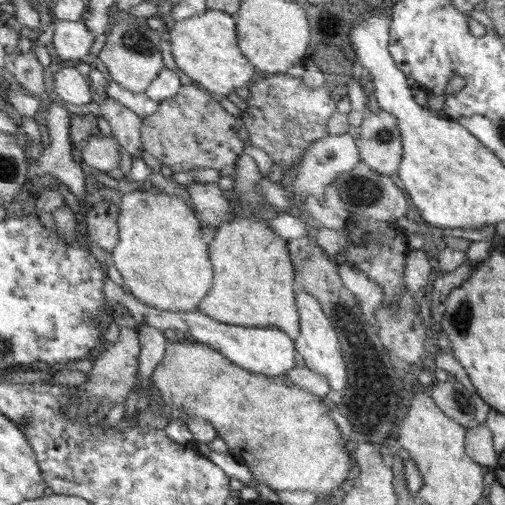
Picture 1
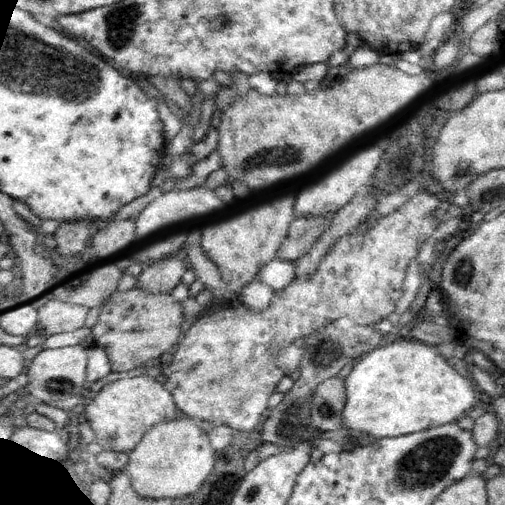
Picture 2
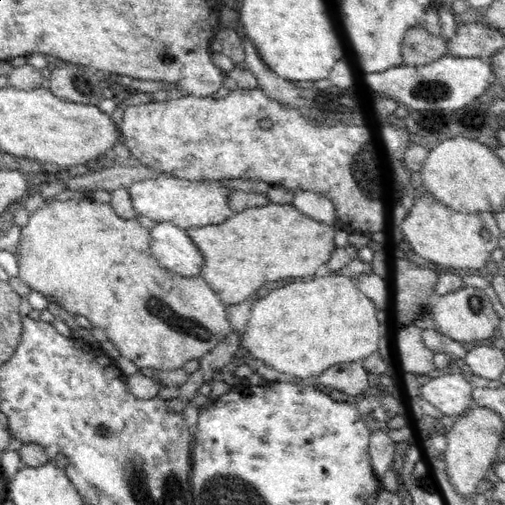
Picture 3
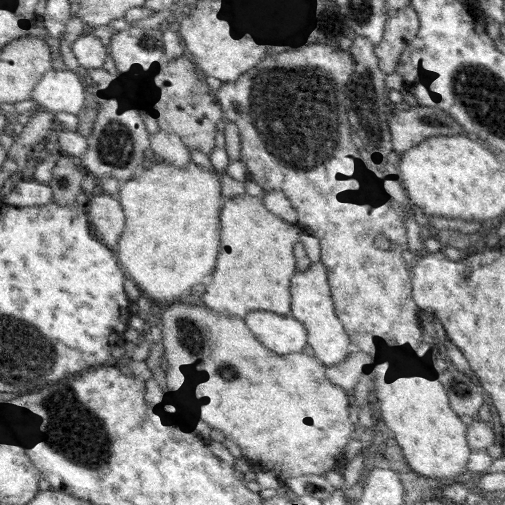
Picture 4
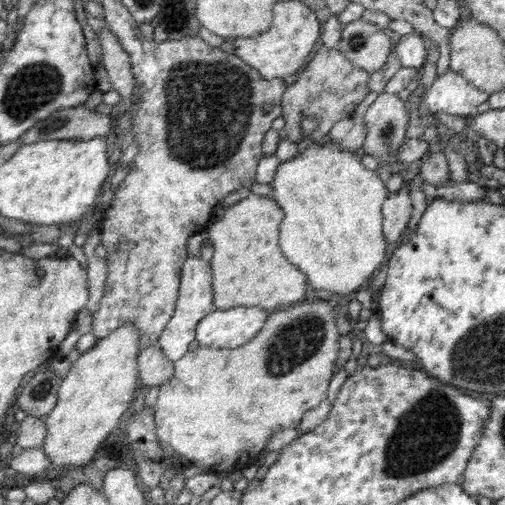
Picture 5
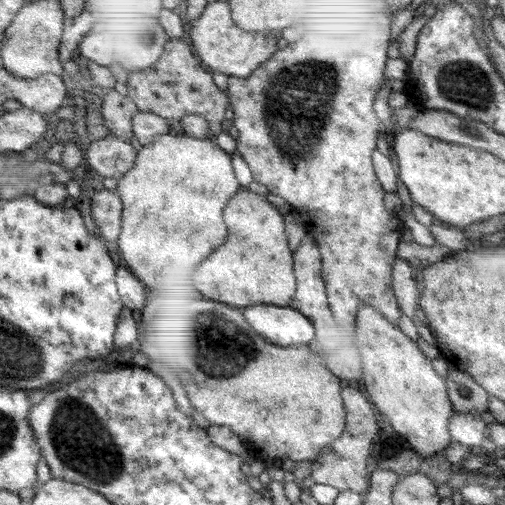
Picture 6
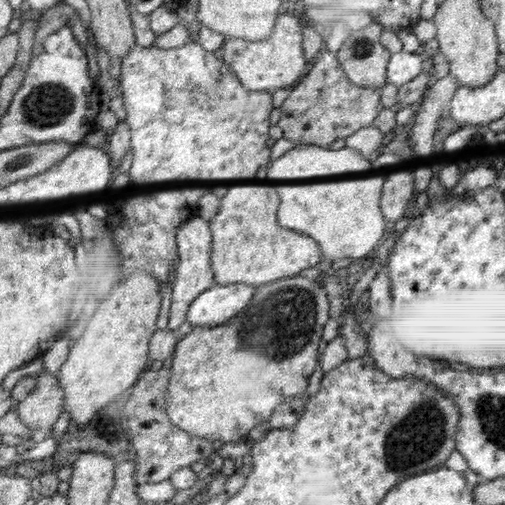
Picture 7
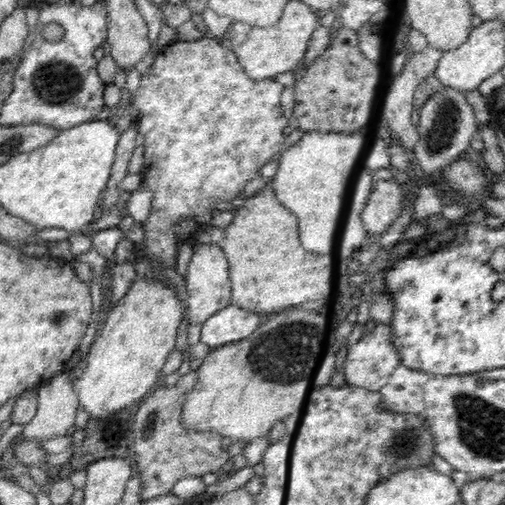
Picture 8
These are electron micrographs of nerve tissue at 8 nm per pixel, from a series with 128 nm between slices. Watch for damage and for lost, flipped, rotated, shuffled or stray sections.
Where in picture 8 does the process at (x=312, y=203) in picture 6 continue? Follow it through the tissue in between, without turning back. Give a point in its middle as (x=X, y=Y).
(x=207, y=124)

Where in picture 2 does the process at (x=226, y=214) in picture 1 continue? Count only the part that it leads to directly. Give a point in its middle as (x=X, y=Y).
(x=163, y=275)

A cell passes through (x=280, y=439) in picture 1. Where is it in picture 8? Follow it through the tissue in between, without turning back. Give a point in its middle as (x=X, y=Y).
(x=244, y=388)

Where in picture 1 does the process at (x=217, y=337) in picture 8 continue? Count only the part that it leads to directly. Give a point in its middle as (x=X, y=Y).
(x=265, y=351)

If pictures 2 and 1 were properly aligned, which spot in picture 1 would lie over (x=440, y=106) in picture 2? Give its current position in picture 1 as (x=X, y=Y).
(x=382, y=446)

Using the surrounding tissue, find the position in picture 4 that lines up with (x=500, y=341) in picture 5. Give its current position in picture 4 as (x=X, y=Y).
(x=4, y=341)

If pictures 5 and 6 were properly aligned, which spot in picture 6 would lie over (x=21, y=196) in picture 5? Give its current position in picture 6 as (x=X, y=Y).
(x=483, y=196)

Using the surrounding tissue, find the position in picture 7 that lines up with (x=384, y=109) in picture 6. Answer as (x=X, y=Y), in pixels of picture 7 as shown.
(x=122, y=128)

